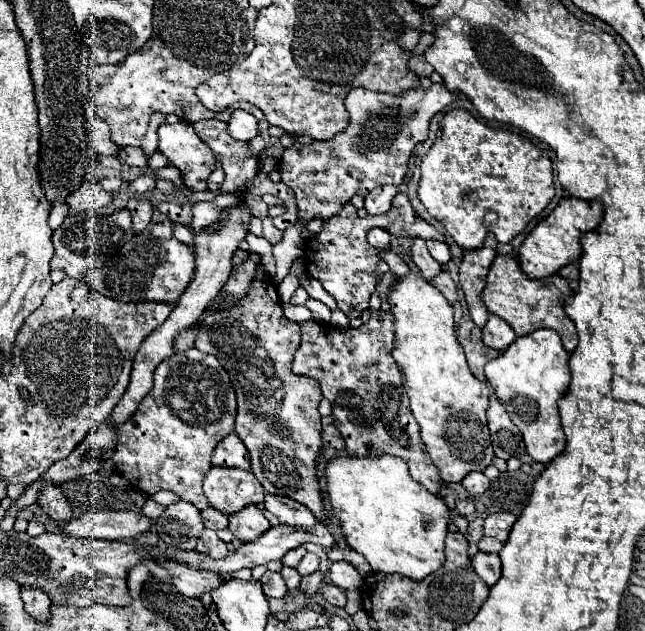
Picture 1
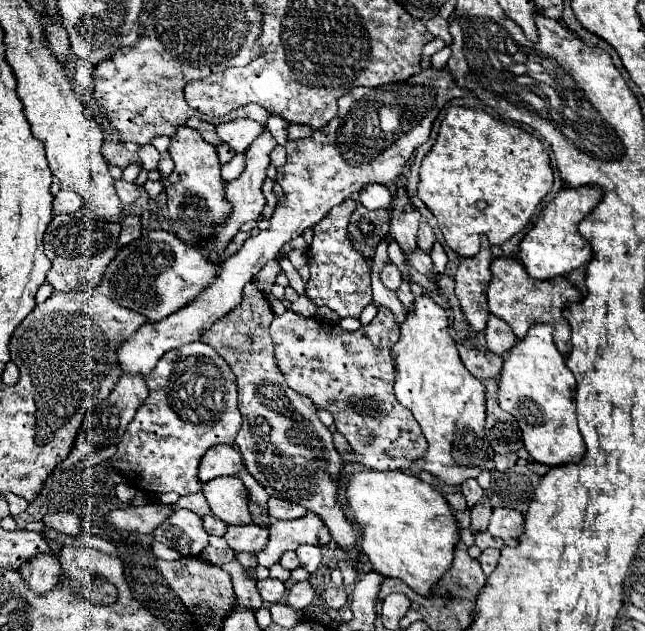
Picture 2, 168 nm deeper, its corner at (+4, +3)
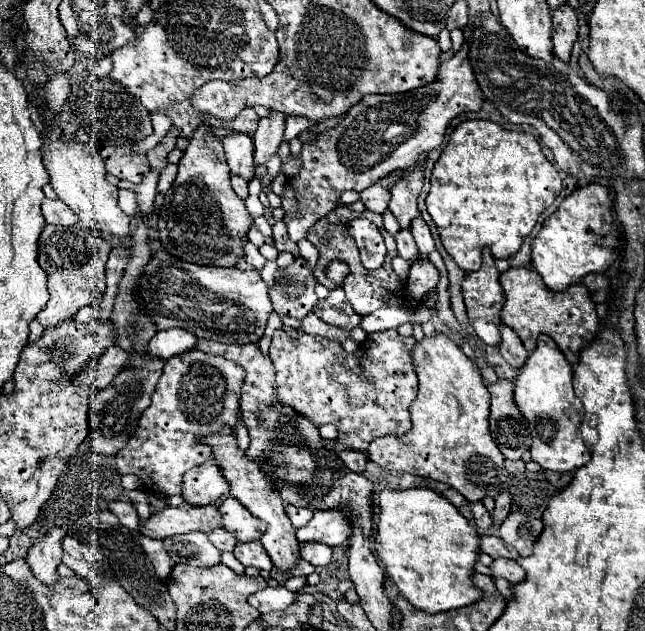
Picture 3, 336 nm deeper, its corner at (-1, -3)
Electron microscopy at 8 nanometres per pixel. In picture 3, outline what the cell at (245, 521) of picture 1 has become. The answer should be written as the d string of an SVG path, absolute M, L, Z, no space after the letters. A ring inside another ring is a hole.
M259 540L253 542L239 542L237 548L233 550L233 556L243 564L243 566L253 566L257 570L271 570L273 564L269 560L269 554L265 552L263 544Z

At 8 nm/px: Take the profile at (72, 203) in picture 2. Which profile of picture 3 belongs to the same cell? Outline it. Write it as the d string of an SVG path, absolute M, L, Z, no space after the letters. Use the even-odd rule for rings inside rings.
M45 198L43 204L41 204L41 212L43 212L43 218L45 218L47 224L73 226L73 224L79 222L77 220L77 214L65 202L61 202L59 198L55 198L55 200Z

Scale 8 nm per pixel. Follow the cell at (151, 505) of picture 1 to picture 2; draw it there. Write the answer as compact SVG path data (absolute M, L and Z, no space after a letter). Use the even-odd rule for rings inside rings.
M202 492L188 494L188 496L181 496L178 502L172 505L174 510L186 508L198 514L201 518L211 513L210 507Z

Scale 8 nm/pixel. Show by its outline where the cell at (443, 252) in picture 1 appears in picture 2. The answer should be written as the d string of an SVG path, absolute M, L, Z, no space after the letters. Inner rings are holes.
M420 222L420 230L418 230L418 248L424 250L426 254L432 252L432 244L434 244L434 234L432 228L426 222Z

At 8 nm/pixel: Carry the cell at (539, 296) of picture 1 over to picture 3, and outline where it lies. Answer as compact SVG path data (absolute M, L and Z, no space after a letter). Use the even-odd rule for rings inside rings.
M509 268L499 280L507 298L501 310L501 320L519 334L523 346L533 352L537 348L539 334L547 334L559 344L567 362L577 364L581 350L599 332L599 318L589 290L583 284L573 284L563 292L553 292L531 268Z

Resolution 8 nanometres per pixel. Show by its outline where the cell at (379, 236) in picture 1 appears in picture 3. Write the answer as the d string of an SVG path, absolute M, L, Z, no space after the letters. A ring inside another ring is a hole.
M396 256L393 258L392 267L393 270L401 276L401 278L407 278L413 262L415 262L415 260L403 260L401 256Z

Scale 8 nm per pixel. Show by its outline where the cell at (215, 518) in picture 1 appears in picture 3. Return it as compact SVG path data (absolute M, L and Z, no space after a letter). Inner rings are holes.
M215 528L213 532L209 532L209 540L213 542L213 546L217 546L221 552L227 550L227 552L233 552L235 544L237 544L237 538L233 538L229 532L225 532L225 528Z

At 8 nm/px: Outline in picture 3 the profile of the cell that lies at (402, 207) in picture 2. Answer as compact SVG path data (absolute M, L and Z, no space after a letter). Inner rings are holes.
M419 160L417 166L409 172L405 172L403 178L399 178L391 186L391 200L389 200L389 210L393 216L399 220L401 228L409 226L409 220L419 214L417 210L417 198L423 188L423 172L425 172L425 160Z

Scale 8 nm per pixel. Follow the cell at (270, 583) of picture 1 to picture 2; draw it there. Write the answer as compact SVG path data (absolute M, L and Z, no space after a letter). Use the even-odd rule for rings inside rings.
M276 578L258 580L256 588L258 588L258 592L260 592L260 596L262 596L264 602L276 604L276 602L280 602L286 596L286 586L280 580L276 580Z

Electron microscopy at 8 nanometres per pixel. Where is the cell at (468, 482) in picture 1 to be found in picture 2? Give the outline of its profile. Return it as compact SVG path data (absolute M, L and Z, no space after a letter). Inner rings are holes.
M468 478L468 480L462 484L462 494L464 494L466 500L468 500L468 508L472 508L472 506L484 496L484 490L482 490L480 484L476 482L476 478Z

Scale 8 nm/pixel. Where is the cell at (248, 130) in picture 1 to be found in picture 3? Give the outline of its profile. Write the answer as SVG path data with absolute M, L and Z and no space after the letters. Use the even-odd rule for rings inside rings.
M233 132L223 138L227 164L233 174L251 182L255 178L255 162L253 162L253 140L247 134Z

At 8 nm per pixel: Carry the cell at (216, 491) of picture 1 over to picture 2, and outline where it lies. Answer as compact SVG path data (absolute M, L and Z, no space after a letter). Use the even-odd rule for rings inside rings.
M220 476L202 484L202 494L214 516L226 524L250 524L248 488L238 476Z

